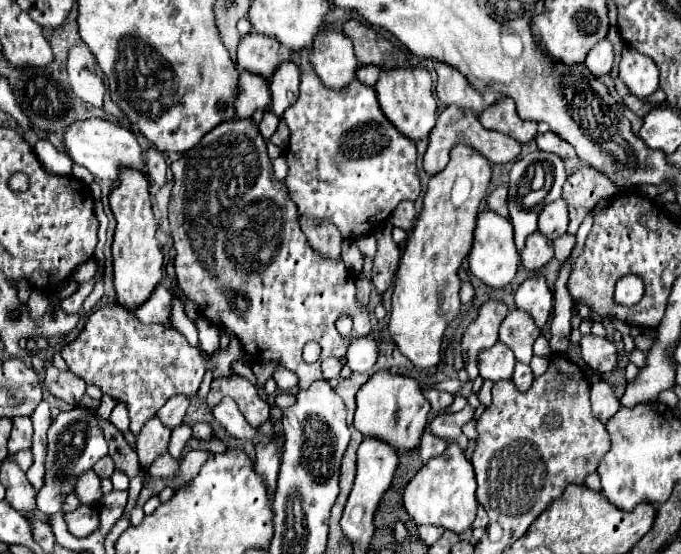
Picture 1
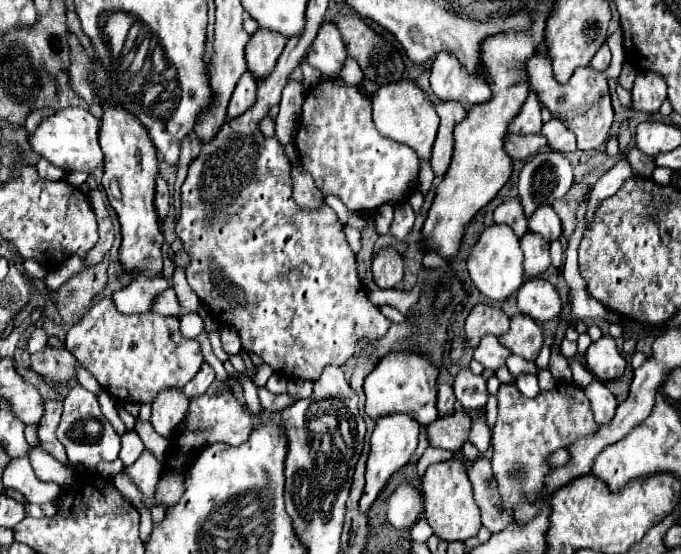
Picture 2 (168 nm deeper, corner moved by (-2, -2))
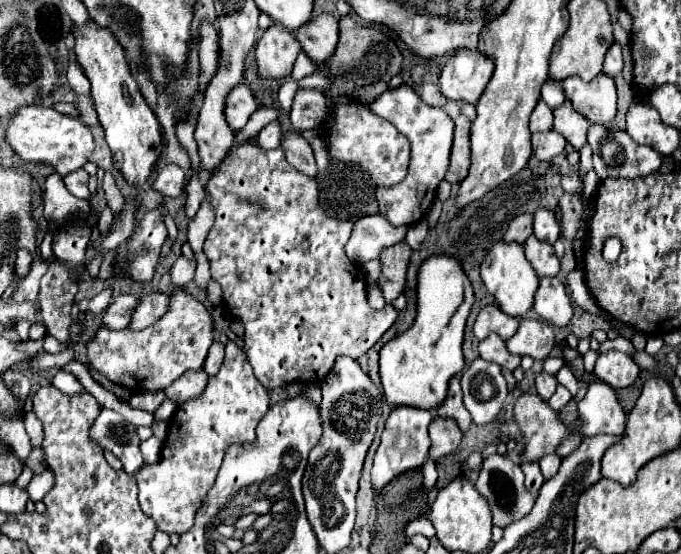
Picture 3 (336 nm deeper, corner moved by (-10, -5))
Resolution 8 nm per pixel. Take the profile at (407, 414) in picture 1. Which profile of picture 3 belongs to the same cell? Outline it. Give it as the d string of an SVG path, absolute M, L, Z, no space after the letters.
M431 255L427 261L421 263L419 273L417 273L417 315L413 325L403 331L401 335L393 337L387 341L381 351L379 351L379 373L381 373L381 383L385 391L385 399L391 407L397 405L411 405L419 409L429 409L435 411L449 387L449 379L457 375L465 367L465 357L463 357L463 333L465 333L465 323L473 305L473 295L471 295L471 285L465 283L465 271L463 265L451 257L451 255Z

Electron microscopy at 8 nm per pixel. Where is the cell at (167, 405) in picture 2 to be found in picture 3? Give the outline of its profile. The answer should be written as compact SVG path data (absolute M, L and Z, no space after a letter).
M201 367L199 371L187 371L187 375L181 375L171 387L167 387L167 397L173 399L177 405L183 403L183 399L191 399L193 395L201 395L201 391L207 387L207 373Z

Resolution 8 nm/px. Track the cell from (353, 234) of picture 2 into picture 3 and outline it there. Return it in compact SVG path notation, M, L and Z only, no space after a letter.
M379 213L365 215L353 223L353 233L345 245L345 253L353 263L363 265L377 259L383 247L403 241L405 233L407 227L395 227Z

